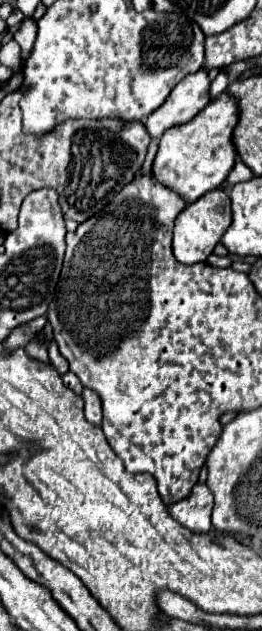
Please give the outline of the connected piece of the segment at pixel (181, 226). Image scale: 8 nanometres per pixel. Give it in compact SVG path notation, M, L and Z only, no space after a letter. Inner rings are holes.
M216 188L214 192L206 192L202 198L198 198L194 204L188 204L178 214L174 226L174 240L172 240L174 256L184 264L204 262L214 250L214 246L220 242L222 234L228 230L230 222L232 222L232 214L230 214L228 194L222 188Z

